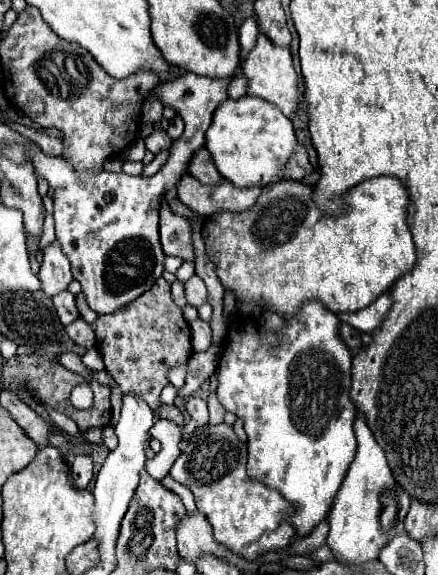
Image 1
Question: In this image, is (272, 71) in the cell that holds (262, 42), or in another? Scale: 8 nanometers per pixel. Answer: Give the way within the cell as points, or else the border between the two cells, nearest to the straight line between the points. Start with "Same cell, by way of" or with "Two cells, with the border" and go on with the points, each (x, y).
Same cell, by way of (263, 57)

